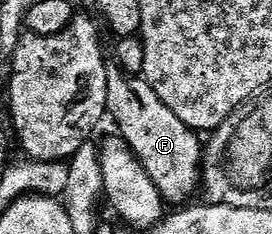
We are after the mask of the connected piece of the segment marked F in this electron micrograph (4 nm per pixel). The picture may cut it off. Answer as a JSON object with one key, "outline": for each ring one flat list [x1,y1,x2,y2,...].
{"outline":[[121,68,108,69,106,113,109,121,112,120,118,125,117,133,128,143,130,151,140,160,144,172,148,172,152,184,160,192,163,203,178,202,174,204,186,204,193,199,190,197,194,193,199,193,202,159,204,157,203,139,198,139,201,137,186,126,184,120,180,120,180,116,176,116,176,112,172,112,168,108,168,104,164,104,164,100,160,100,156,96,156,92,152,92,152,88,145,78,128,76,126,71]]}

